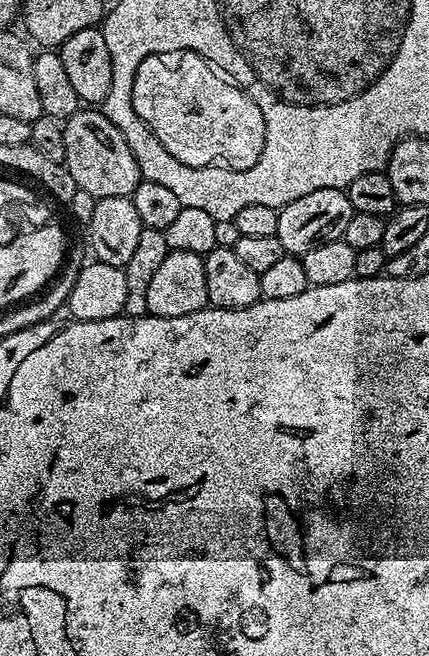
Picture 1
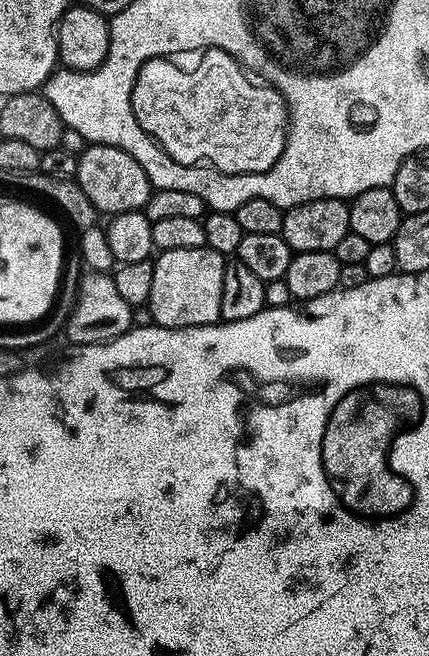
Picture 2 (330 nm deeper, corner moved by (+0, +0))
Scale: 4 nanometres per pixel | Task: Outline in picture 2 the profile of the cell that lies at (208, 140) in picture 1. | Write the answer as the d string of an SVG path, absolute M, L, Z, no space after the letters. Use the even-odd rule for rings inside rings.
M222 50L211 52L204 60L204 67L189 67L189 72L183 72L168 58L148 60L140 67L138 78L134 82L132 91L132 109L134 118L180 164L199 164L207 162L220 172L265 172L278 162L288 137L288 105L284 97L274 88L263 83L255 84L253 77L230 54ZM272 111L280 115L277 124L248 124L248 120L256 120L261 116L268 120Z

